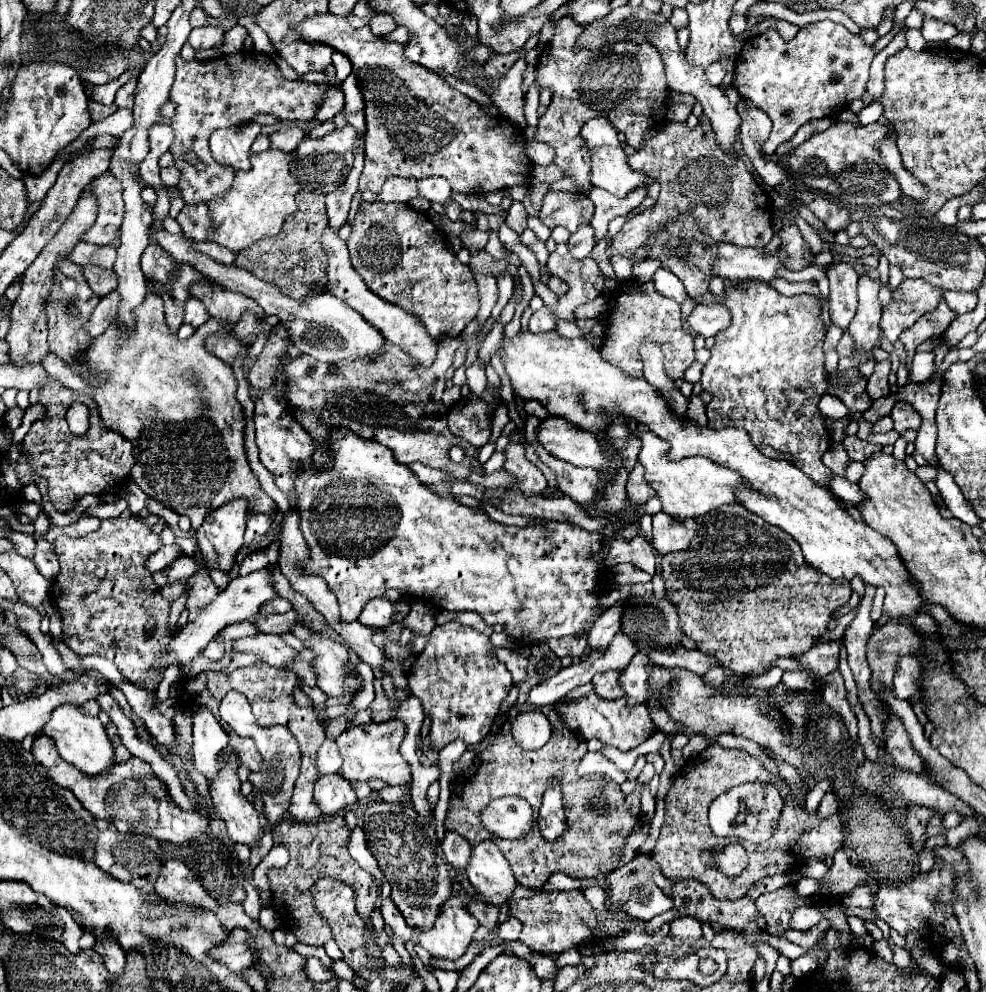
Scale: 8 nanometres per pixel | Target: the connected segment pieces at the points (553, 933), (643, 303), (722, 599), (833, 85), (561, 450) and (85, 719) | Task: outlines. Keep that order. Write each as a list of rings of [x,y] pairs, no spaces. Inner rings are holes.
[[[581,890],[540,892],[532,898],[522,900],[508,900],[512,916],[522,920],[524,930],[520,932],[520,942],[526,944],[530,950],[540,954],[550,954],[566,950],[570,946],[584,944],[584,932],[600,932],[596,912],[592,904],[584,898]]]
[[[652,280],[620,286],[614,296],[614,306],[612,306],[612,294],[610,294],[608,326],[606,326],[606,336],[604,336],[600,356],[602,360],[618,366],[626,376],[643,378],[643,363],[639,355],[639,348],[646,338],[660,344],[662,354],[664,354],[666,374],[672,380],[684,378],[684,372],[694,362],[694,338],[682,328],[680,306],[674,300],[662,296],[654,288]]]
[[[724,504],[722,508],[716,508],[712,512],[708,512],[706,516],[700,516],[696,518],[696,524],[698,524],[698,530],[696,530],[696,536],[692,538],[690,542],[690,548],[684,552],[686,558],[674,558],[674,554],[668,554],[668,556],[662,556],[660,560],[660,568],[662,568],[662,578],[666,582],[666,590],[668,590],[668,598],[672,600],[672,604],[676,606],[678,610],[678,618],[680,618],[680,628],[682,632],[692,640],[696,642],[698,650],[704,652],[704,654],[710,654],[714,656],[716,660],[720,660],[720,664],[724,668],[730,668],[732,672],[738,672],[738,674],[746,674],[746,676],[760,676],[764,672],[768,672],[772,666],[774,666],[774,660],[780,658],[780,656],[794,656],[794,654],[802,654],[806,650],[810,650],[818,638],[826,632],[826,626],[832,618],[832,612],[838,610],[840,606],[848,604],[850,596],[852,596],[852,588],[850,588],[850,582],[846,580],[832,580],[830,576],[824,576],[822,572],[818,572],[816,568],[808,566],[804,556],[802,556],[802,550],[800,546],[796,544],[796,540],[786,534],[784,530],[760,520],[760,516],[756,516],[752,512],[752,552],[732,552],[732,542],[742,542],[742,510],[746,510],[742,504]],[[688,590],[702,590],[704,596],[684,596],[684,594],[692,594]]]
[[[822,20],[816,24],[806,24],[800,28],[796,38],[782,40],[776,30],[766,30],[760,36],[748,38],[740,50],[740,56],[736,56],[736,70],[734,70],[734,86],[740,92],[742,98],[756,104],[760,110],[764,110],[772,120],[772,134],[764,142],[762,152],[764,156],[770,156],[776,152],[776,148],[784,142],[788,142],[796,130],[816,118],[834,116],[840,113],[840,108],[845,108],[854,100],[861,99],[867,90],[868,78],[870,78],[870,62],[874,58],[874,50],[870,44],[866,44],[860,36],[850,34],[844,26],[834,24],[830,20]]]
[[[548,416],[536,428],[538,442],[556,458],[566,460],[576,466],[590,466],[596,470],[606,470],[612,466],[612,456],[594,434],[564,422],[562,418]]]
[[[64,704],[64,706],[56,708],[56,712],[52,712],[50,722],[44,726],[44,734],[54,738],[56,748],[64,760],[74,764],[86,776],[104,774],[110,766],[114,766],[112,742],[102,726],[102,722],[98,718],[82,714],[78,708],[72,708],[70,704]]]

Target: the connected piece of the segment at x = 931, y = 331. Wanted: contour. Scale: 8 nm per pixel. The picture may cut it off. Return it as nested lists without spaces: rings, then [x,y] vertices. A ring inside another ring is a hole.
[[[940,300],[940,304],[936,306],[936,310],[926,312],[914,326],[906,328],[906,330],[900,334],[900,342],[904,344],[904,348],[906,348],[906,352],[908,352],[908,358],[906,358],[906,368],[908,368],[908,370],[912,368],[912,358],[914,358],[914,354],[916,354],[916,348],[918,348],[922,342],[926,342],[926,340],[942,338],[954,318],[956,318],[956,312],[950,310],[944,300]]]

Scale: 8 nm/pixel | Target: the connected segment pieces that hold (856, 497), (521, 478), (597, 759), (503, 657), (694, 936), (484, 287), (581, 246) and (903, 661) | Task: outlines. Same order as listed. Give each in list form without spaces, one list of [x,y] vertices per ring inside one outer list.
[[[834,476],[832,480],[830,480],[830,488],[832,488],[832,492],[840,498],[840,500],[844,500],[846,504],[860,504],[860,502],[864,502],[866,500],[866,496],[864,496],[864,492],[860,492],[860,488],[858,488],[858,484],[852,484],[850,480],[846,480],[846,478],[840,478],[840,476]]]
[[[512,442],[506,450],[506,464],[504,468],[516,476],[518,484],[514,488],[522,490],[526,496],[532,494],[544,494],[546,490],[546,478],[538,466],[534,466],[526,456],[524,456],[524,446],[518,442]]]
[[[586,752],[586,756],[582,758],[582,762],[578,766],[578,774],[580,776],[586,776],[586,774],[606,774],[616,784],[622,784],[622,782],[628,780],[628,774],[618,770],[616,764],[610,762],[602,752]]]
[[[494,648],[494,656],[510,670],[514,684],[518,684],[518,682],[522,682],[522,680],[528,678],[526,676],[526,658],[524,656],[516,654],[510,648]]]
[[[690,916],[676,918],[670,924],[670,930],[672,930],[672,934],[674,934],[676,940],[698,940],[702,936],[700,922],[694,920],[694,918],[690,918]]]
[[[476,276],[476,282],[478,282],[478,290],[480,290],[480,310],[476,316],[476,320],[478,320],[476,334],[480,334],[484,322],[490,318],[490,312],[498,302],[498,282],[494,276]]]
[[[580,224],[578,230],[570,236],[568,240],[568,248],[570,248],[570,254],[578,260],[590,256],[592,248],[594,248],[594,228],[590,224]]]
[[[902,656],[894,674],[894,696],[908,700],[920,692],[918,678],[922,676],[922,668],[916,656]]]

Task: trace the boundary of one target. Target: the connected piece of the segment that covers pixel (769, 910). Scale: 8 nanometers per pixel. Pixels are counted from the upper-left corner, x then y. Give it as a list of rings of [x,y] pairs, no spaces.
[[[778,888],[774,892],[766,892],[756,900],[758,912],[766,918],[768,922],[768,934],[780,936],[784,930],[788,930],[790,916],[796,908],[806,906],[806,898],[794,898],[796,890],[794,888]]]

